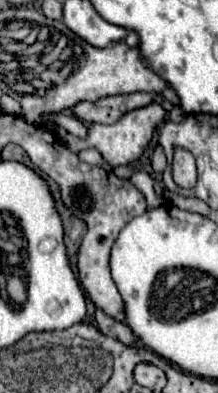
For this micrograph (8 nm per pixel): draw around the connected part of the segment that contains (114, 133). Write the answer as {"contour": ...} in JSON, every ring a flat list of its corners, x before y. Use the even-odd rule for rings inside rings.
{"contour":[[155,102,155,104,149,104,149,106,145,106,145,108,137,108,137,110,133,110,133,112,127,112,127,114,121,116,115,124,91,124,85,138,77,138,77,136,69,134,69,136,65,138,65,144,67,144,73,152,79,152,79,150,83,150,83,148,95,148,95,150,101,152,103,160,105,160,109,166,113,166,113,168,125,166,125,164,133,162,133,160,137,160,137,158,145,152,147,144,149,144,151,138,153,138,155,126,157,126,163,118,165,118,165,110,161,108,161,104]]}

